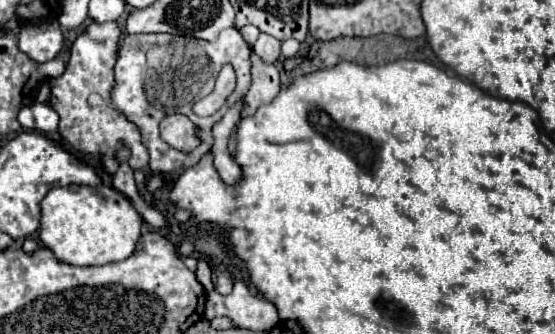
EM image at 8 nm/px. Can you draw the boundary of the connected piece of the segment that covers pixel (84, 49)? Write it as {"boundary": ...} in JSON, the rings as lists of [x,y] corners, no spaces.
{"boundary":[[[92,21],[72,43],[70,59],[66,63],[66,71],[52,79],[52,97],[54,109],[60,115],[58,131],[62,139],[78,153],[102,155],[102,169],[106,173],[114,173],[118,167],[116,149],[120,143],[130,147],[132,169],[146,169],[148,167],[148,151],[142,141],[140,129],[126,119],[122,111],[118,111],[112,103],[112,89],[116,85],[114,79],[114,65],[118,59],[118,41],[120,41],[120,25],[118,21],[96,23]]]}

